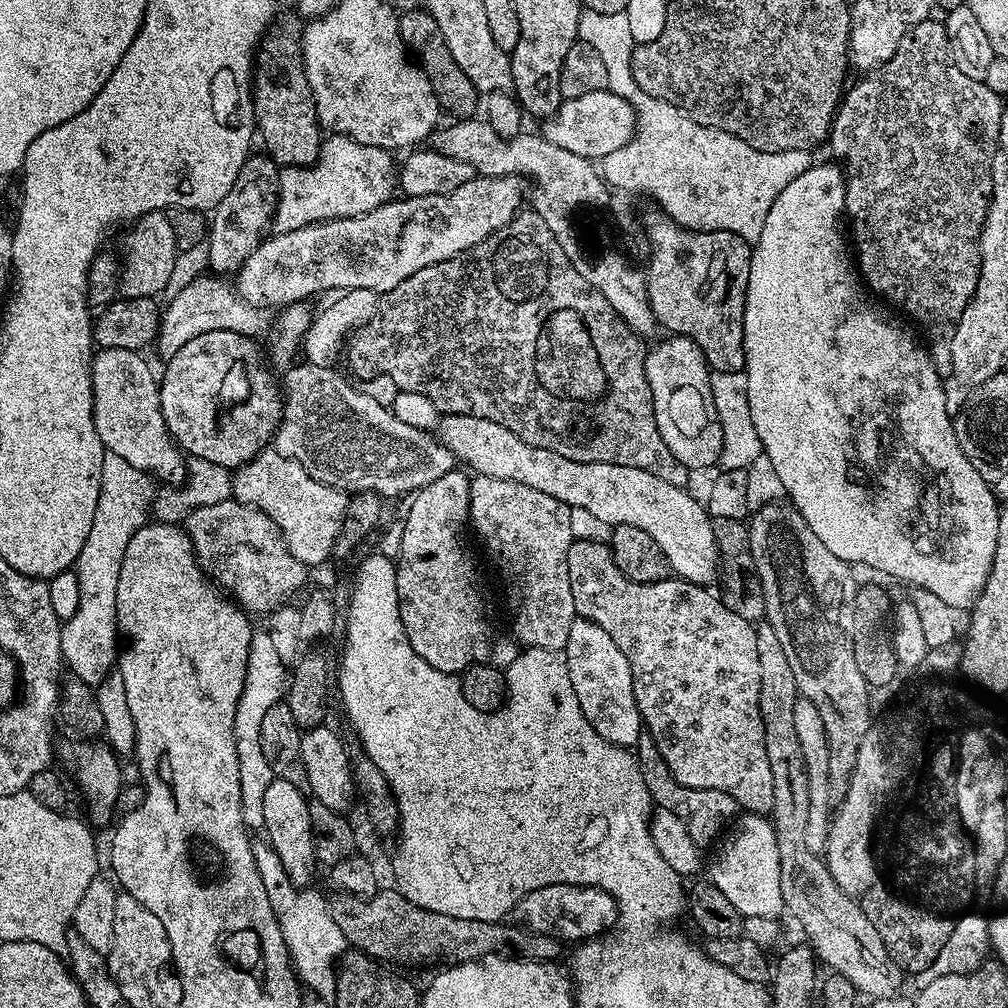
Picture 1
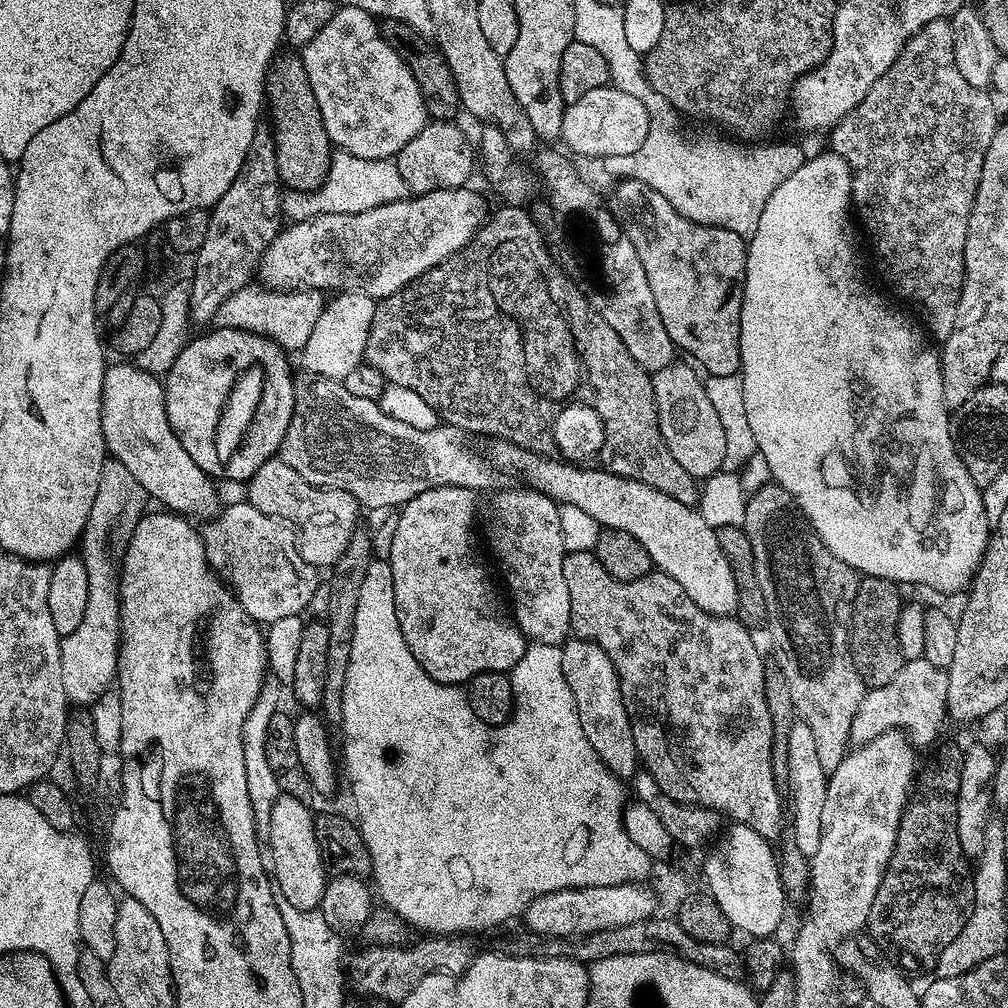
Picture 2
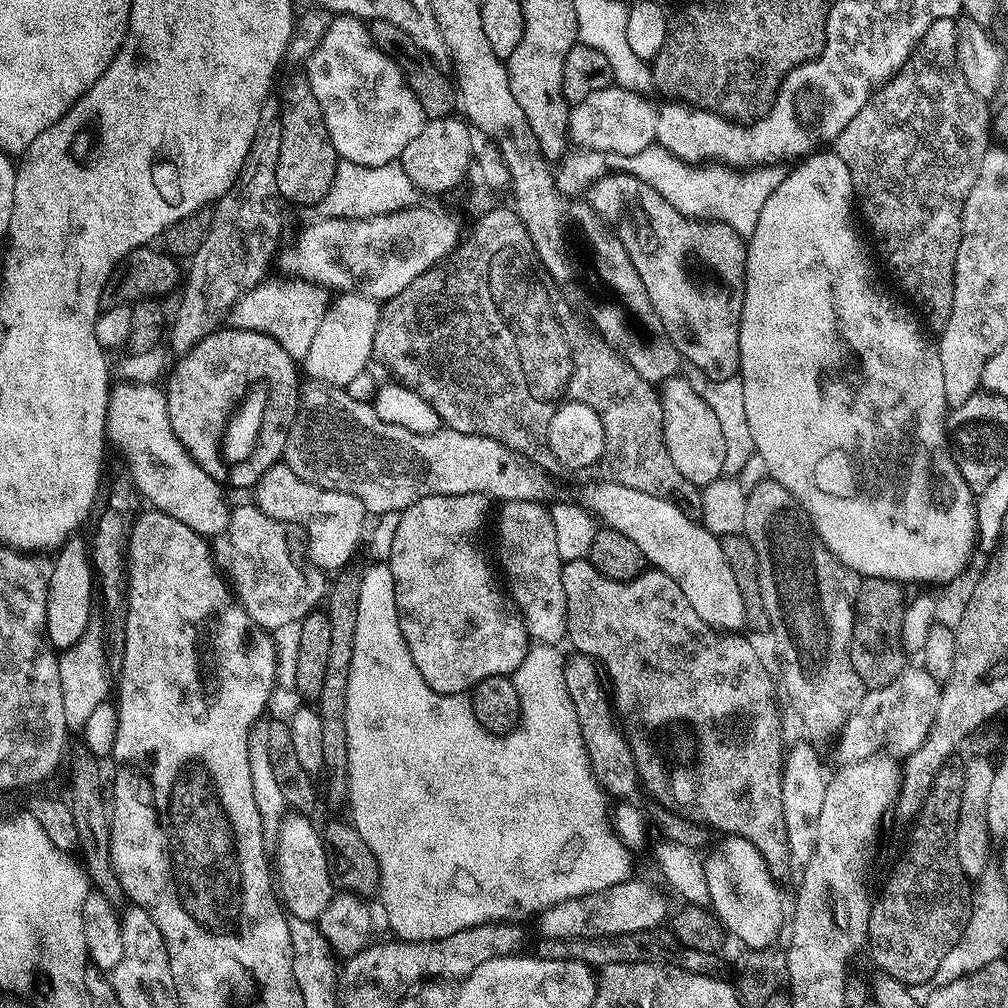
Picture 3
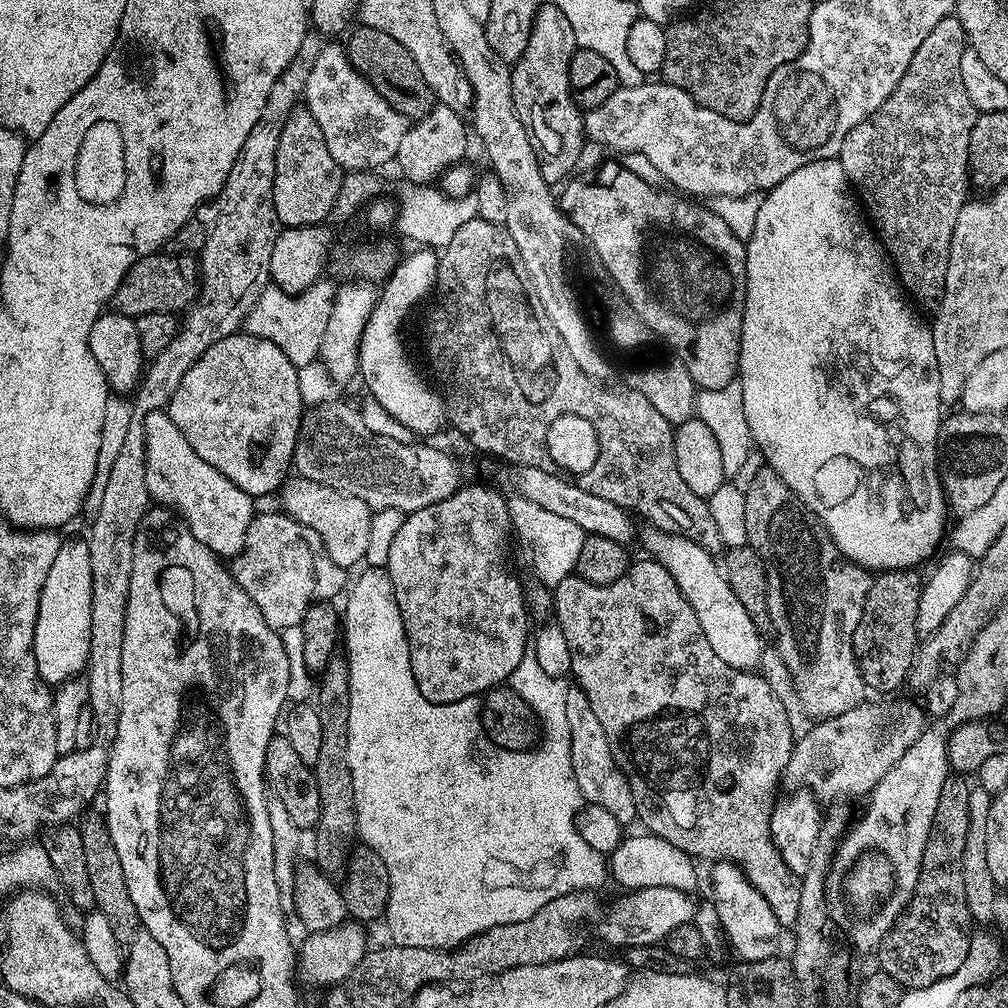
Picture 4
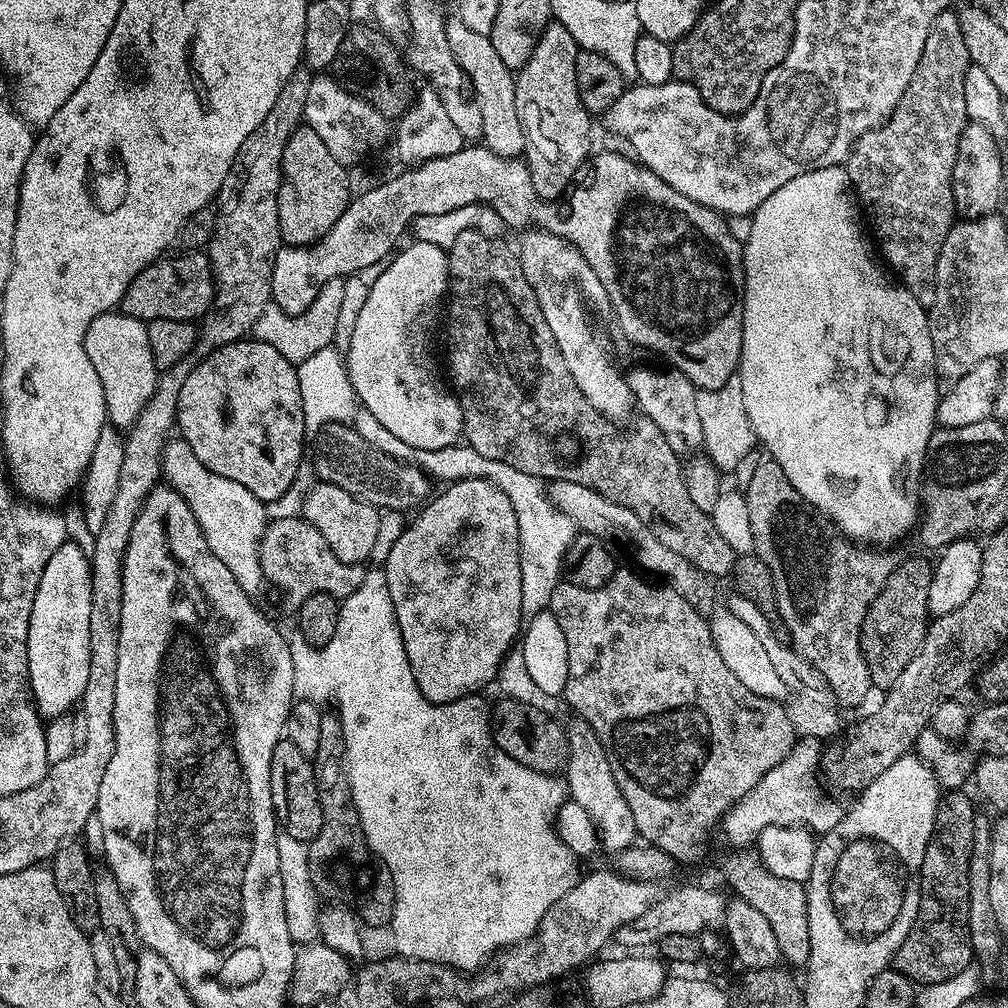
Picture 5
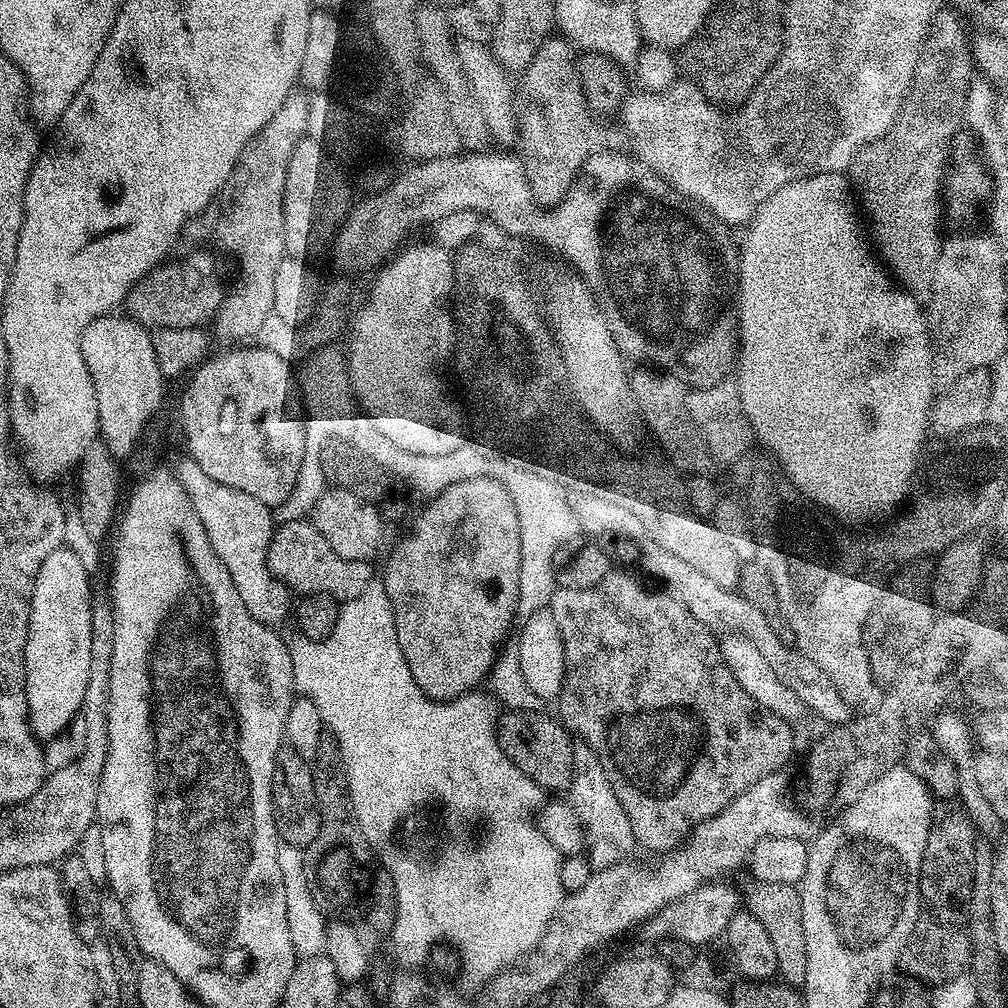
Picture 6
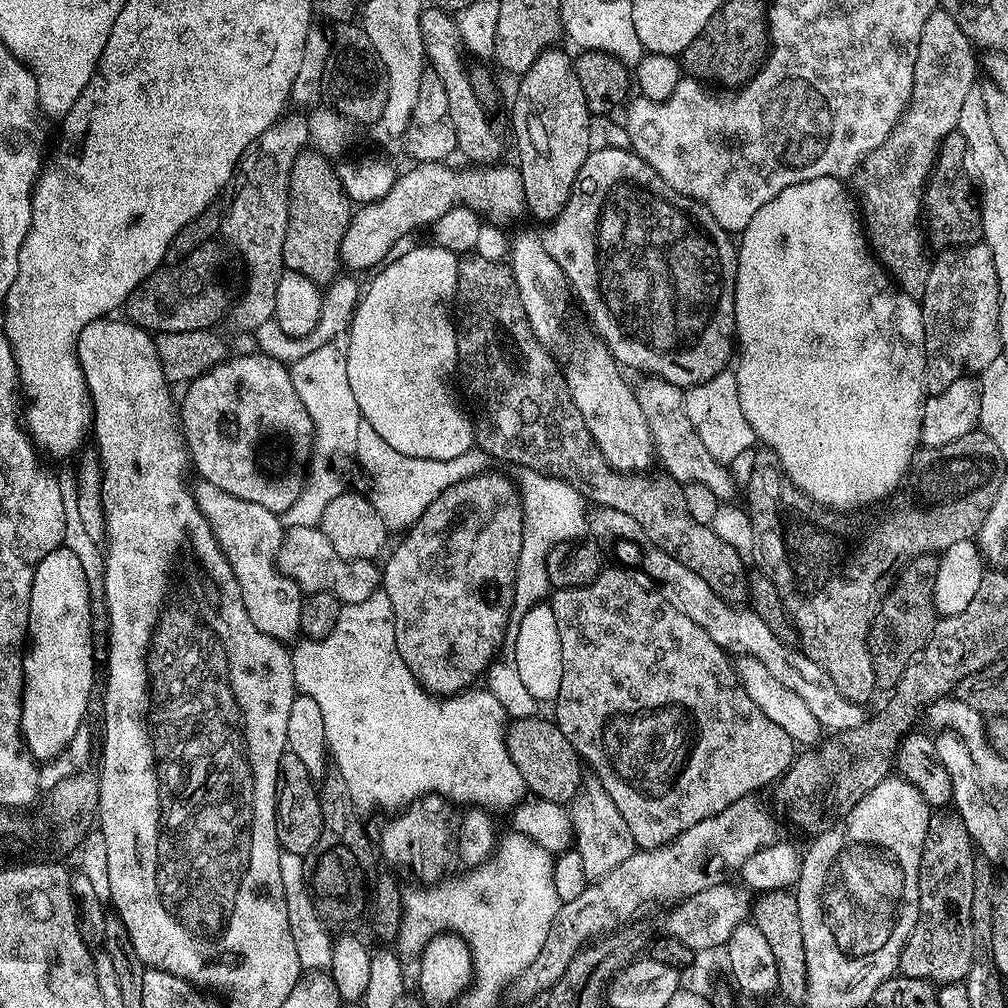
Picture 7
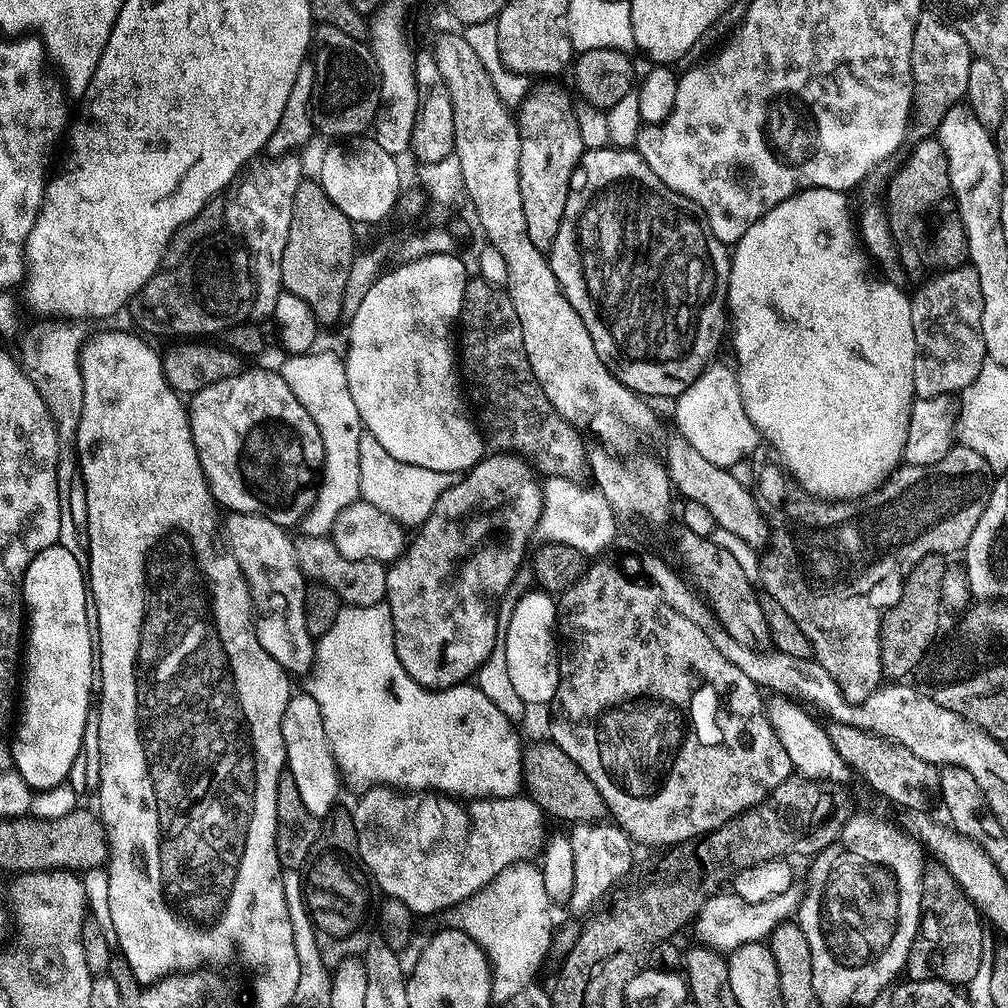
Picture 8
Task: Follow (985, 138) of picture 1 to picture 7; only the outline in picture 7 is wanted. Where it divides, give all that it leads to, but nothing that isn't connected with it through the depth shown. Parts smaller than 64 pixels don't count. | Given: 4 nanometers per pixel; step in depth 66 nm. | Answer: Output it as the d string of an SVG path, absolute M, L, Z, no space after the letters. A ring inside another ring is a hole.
M943 10L932 12L930 18L926 18L926 26L922 26L918 42L918 54L914 62L914 86L912 96L908 100L908 109L896 124L890 138L886 138L886 142L878 146L878 150L871 152L858 169L862 224L866 229L870 247L876 259L884 265L888 275L908 296L920 298L926 290L930 258L924 254L924 240L920 237L920 206L922 208L925 187L929 181L936 153L940 150L940 143L951 132L957 131L958 114L962 114L962 102L966 102L966 94L974 91L974 85L977 83L978 56L976 60L975 54L977 55L972 41L966 38L966 34L962 34L958 22L954 22L954 18L950 18L948 12Z

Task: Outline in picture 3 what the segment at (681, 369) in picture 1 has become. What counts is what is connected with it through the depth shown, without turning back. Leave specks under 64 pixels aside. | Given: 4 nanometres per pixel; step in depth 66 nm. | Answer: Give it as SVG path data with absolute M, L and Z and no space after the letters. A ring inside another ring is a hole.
M673 378L662 388L662 403L667 413L664 418L664 437L669 440L668 449L674 466L678 466L680 473L690 478L692 484L705 486L724 476L726 454L717 445L715 448L704 440L696 440L699 436L715 437L718 432L716 420L703 395L697 389L696 392L692 389L690 381L680 379ZM688 412L696 412L696 416L688 416Z

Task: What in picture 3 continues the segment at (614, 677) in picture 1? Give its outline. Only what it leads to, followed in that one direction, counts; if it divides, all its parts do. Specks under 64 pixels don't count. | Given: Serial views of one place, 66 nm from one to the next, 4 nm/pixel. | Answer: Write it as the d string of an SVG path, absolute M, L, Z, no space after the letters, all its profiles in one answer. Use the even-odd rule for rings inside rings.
M579 654L569 655L563 667L564 685L570 694L570 702L574 702L574 714L578 714L582 742L597 783L609 797L632 798L636 788L638 792L636 763L632 758L632 750L628 747L624 734L614 723L614 710L606 697L605 687L603 690L600 686L600 680L602 684L601 671L595 661Z

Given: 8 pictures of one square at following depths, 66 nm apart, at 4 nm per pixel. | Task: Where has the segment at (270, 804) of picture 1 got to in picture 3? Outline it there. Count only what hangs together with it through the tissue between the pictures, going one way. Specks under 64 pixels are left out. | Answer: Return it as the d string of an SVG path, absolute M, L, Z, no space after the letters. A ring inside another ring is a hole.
M304 814L284 817L280 838L274 849L274 876L278 881L278 896L289 917L309 922L319 921L330 906L334 895L334 881L330 871L330 853L324 837Z

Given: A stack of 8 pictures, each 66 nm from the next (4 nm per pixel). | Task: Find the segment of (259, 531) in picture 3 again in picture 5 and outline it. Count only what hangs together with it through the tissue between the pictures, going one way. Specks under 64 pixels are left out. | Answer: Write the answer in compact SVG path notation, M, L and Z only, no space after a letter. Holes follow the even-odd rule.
M300 516L274 520L265 527L260 539L260 566L265 581L284 595L285 606L292 610L300 609L310 594L328 592L337 598L354 594L362 586L366 571L364 564L343 564L320 531Z

